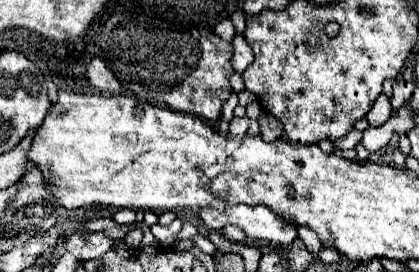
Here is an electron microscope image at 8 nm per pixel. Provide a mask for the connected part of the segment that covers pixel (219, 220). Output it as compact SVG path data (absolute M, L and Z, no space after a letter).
M227 206L225 210L203 208L199 218L211 230L221 230L227 224L239 226L249 240L265 240L273 248L287 248L295 238L297 230L273 214L267 206Z

